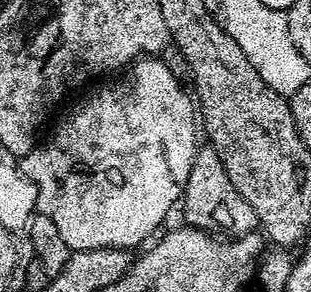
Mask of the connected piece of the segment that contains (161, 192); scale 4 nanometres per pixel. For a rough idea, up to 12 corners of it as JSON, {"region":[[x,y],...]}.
{"region":[[162,58],[20,160],[76,252],[134,250],[180,200],[196,108]]}

